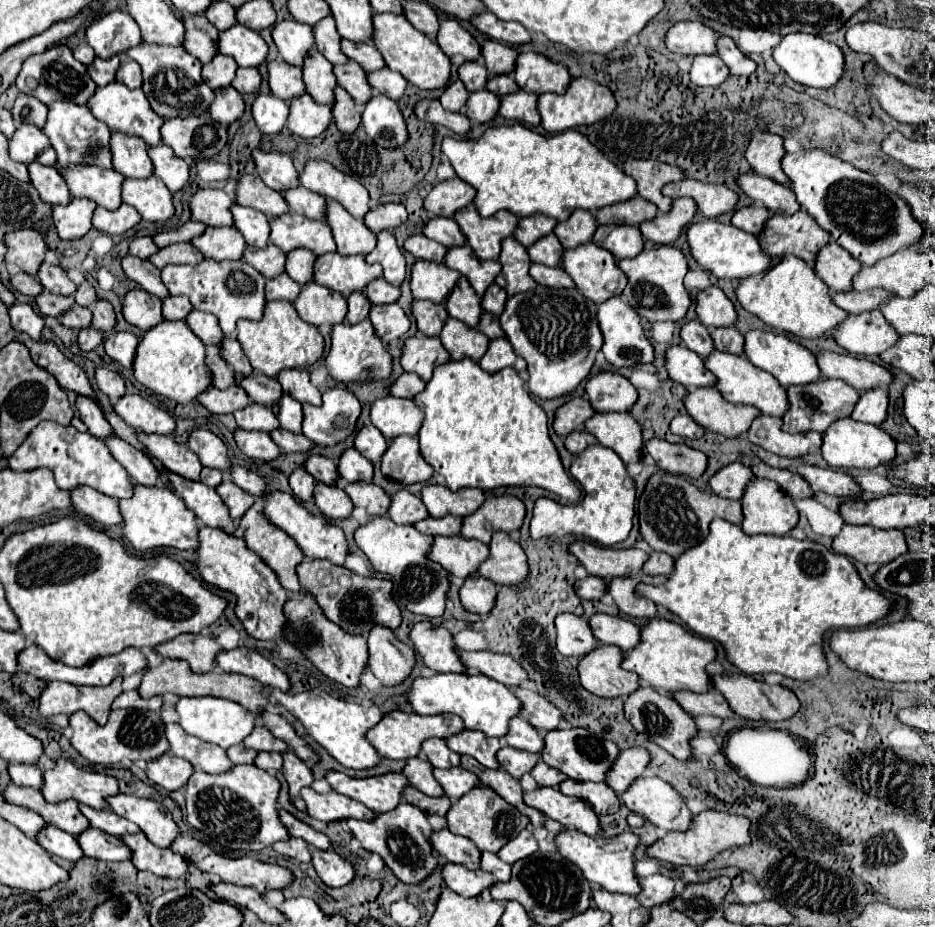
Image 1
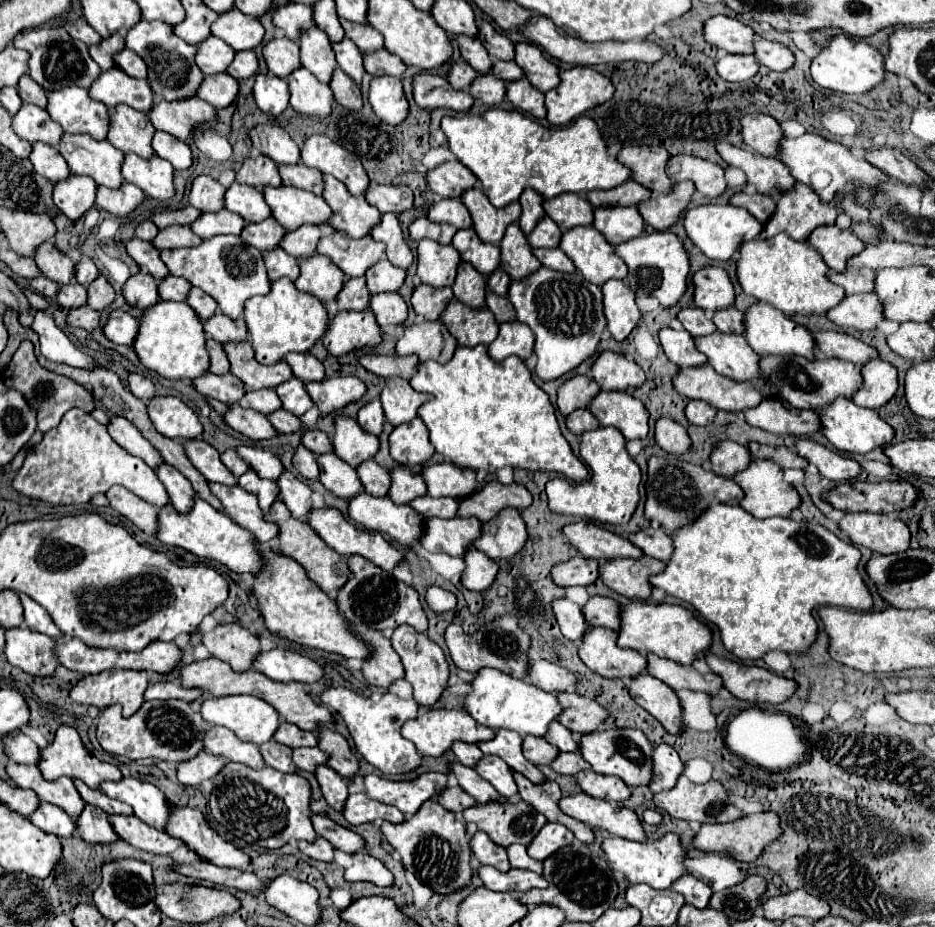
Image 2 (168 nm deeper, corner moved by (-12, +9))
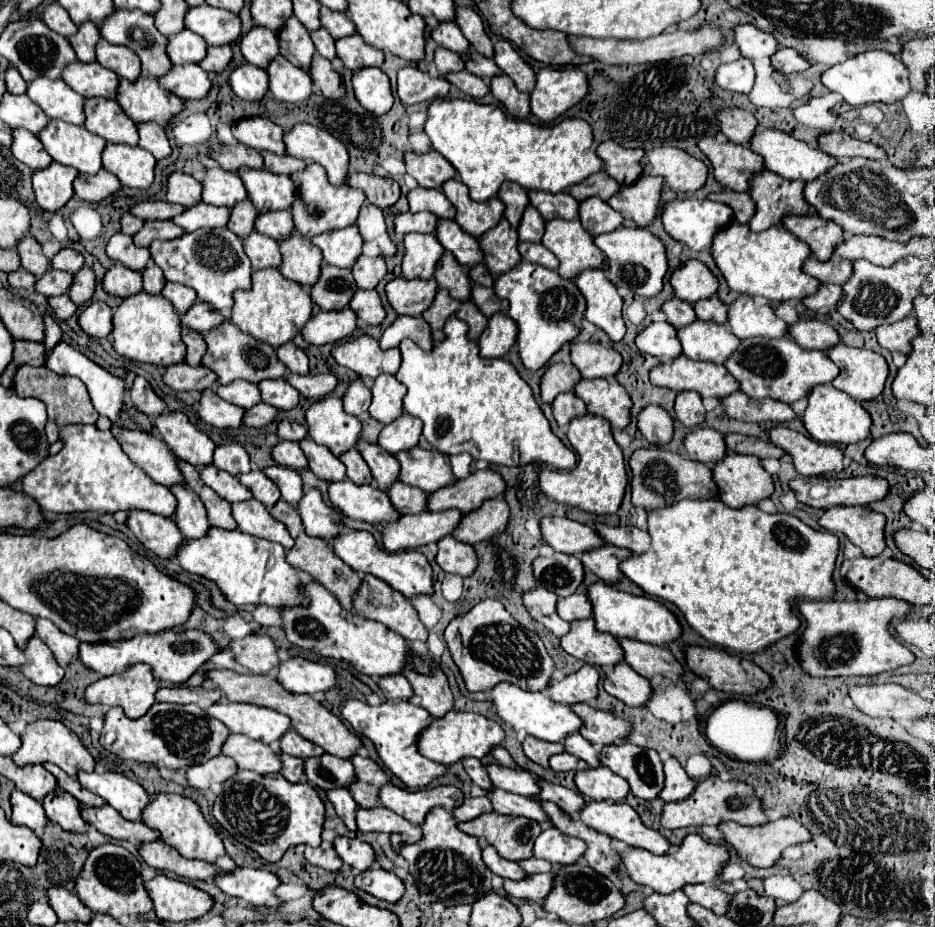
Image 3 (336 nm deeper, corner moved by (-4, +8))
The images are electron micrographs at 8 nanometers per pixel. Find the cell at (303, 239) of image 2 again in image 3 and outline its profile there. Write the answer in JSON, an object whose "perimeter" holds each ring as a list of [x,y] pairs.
{"perimeter":[[[289,210],[257,214],[255,230],[261,232],[261,234],[271,236],[275,240],[285,240],[293,232],[293,220],[289,216]]]}

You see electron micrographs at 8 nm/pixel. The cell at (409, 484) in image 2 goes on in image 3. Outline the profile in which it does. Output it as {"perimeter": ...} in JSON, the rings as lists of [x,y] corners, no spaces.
{"perimeter":[[[363,438],[357,440],[357,450],[361,452],[361,456],[365,458],[365,462],[371,468],[373,478],[377,480],[377,486],[381,490],[387,488],[387,484],[397,482],[397,470],[399,464],[395,460],[395,456],[391,456],[387,450],[383,450],[379,444],[371,444]]]}

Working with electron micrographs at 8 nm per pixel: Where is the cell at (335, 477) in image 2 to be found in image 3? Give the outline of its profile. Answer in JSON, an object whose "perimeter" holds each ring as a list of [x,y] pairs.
{"perimeter":[[[303,438],[301,442],[301,450],[305,452],[305,458],[309,462],[309,468],[315,472],[315,476],[333,482],[333,480],[343,480],[345,478],[345,466],[341,464],[341,460],[337,456],[333,456],[329,452],[329,448],[317,444],[311,438]]]}

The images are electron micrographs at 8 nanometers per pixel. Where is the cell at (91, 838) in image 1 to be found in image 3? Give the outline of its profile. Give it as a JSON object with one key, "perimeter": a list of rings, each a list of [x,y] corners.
{"perimeter":[[[61,788],[47,794],[41,804],[45,808],[47,820],[53,824],[59,824],[63,830],[85,832],[85,828],[89,828],[85,820],[81,820],[79,802],[73,800],[73,796],[69,796],[67,792],[61,792]]]}

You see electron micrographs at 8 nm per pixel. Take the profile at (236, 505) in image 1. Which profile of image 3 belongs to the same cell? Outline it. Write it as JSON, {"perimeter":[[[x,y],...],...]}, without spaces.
{"perimeter":[[[251,470],[247,474],[241,474],[239,482],[245,484],[253,492],[253,496],[259,502],[263,502],[267,508],[273,508],[275,502],[281,498],[279,488],[261,470]]]}

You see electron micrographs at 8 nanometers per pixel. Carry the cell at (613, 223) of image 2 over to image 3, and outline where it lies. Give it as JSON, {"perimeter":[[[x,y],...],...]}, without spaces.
{"perimeter":[[[589,198],[579,204],[579,218],[583,228],[591,236],[599,236],[605,232],[613,232],[621,226],[623,218],[617,210],[613,210],[605,200]]]}

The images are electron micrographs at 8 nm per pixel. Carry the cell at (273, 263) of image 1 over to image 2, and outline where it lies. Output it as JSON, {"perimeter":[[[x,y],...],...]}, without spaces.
{"perimeter":[[[269,217],[265,219],[265,223],[247,223],[245,231],[241,233],[241,239],[247,245],[257,247],[259,251],[273,251],[281,245],[285,233],[287,231],[273,217]]]}

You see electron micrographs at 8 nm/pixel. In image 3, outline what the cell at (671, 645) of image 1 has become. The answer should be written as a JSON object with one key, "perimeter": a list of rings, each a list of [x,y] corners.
{"perimeter":[[[593,582],[587,586],[587,596],[593,604],[593,620],[595,626],[601,632],[607,632],[611,636],[629,636],[647,644],[669,644],[675,638],[679,638],[681,634],[681,626],[677,622],[677,618],[673,616],[673,612],[669,612],[659,600],[649,598],[649,596],[633,596],[627,592],[617,590],[611,584],[605,582]]]}

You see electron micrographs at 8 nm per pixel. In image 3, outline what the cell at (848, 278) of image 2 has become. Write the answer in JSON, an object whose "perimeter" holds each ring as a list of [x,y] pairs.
{"perimeter":[[[807,258],[803,264],[803,270],[811,276],[815,276],[819,282],[831,282],[831,284],[843,284],[853,274],[853,262],[843,258],[829,258],[827,262],[819,262],[817,258]]]}

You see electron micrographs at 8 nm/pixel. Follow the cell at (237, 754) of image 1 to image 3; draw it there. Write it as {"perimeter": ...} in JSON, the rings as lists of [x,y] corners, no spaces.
{"perimeter":[[[281,752],[281,760],[283,760],[283,770],[281,774],[285,778],[289,778],[291,782],[303,782],[305,780],[305,772],[303,772],[303,760],[301,758],[295,758],[295,756],[289,756],[289,754],[283,754]]]}

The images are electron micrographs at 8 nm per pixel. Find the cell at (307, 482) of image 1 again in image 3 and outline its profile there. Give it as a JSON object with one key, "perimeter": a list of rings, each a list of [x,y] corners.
{"perimeter":[[[281,440],[273,446],[271,450],[271,458],[279,464],[279,466],[289,466],[295,470],[301,470],[307,466],[307,460],[299,448],[299,442],[289,442],[289,440]]]}

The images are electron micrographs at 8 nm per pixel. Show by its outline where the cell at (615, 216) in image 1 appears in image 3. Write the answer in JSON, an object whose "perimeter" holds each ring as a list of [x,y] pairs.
{"perimeter":[[[601,170],[601,172],[591,174],[587,180],[579,182],[579,184],[573,184],[573,186],[569,188],[569,194],[571,194],[575,200],[579,200],[579,202],[583,202],[583,200],[587,200],[587,198],[591,198],[591,196],[599,196],[599,198],[603,198],[603,200],[609,200],[609,196],[613,196],[619,188],[621,188],[621,186],[619,186],[611,176],[607,176],[607,174]]]}

